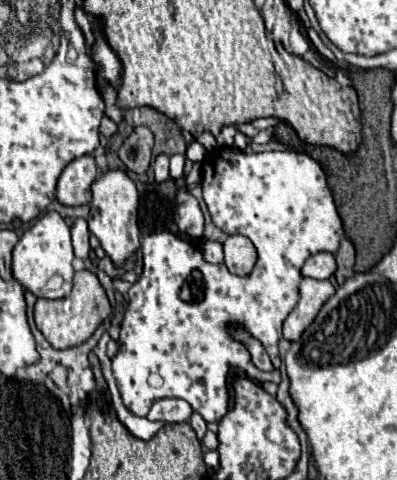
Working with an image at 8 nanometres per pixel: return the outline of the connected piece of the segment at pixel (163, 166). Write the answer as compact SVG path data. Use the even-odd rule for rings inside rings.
M158 155L154 159L154 175L156 175L158 183L170 179L170 175L168 175L168 157L166 155Z

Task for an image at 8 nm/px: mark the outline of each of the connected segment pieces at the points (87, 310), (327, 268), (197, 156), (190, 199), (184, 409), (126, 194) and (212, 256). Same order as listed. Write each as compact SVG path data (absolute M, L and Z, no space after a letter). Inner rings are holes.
M78 271L74 275L74 289L68 297L48 301L48 299L38 299L34 307L34 321L36 327L42 331L42 335L48 339L48 343L54 349L68 349L84 343L96 329L98 325L110 315L112 307L108 303L108 297L96 279L94 273L90 271Z
M316 253L302 267L302 275L312 279L330 279L334 271L336 271L336 261L332 253Z
M194 141L194 143L190 143L190 147L186 149L186 158L193 162L202 162L206 153L207 150L202 147L198 141Z
M182 187L178 191L178 229L192 239L200 239L204 233L204 215L196 197Z
M160 399L152 405L150 413L146 415L150 421L164 421L164 423L184 423L192 415L192 407L182 399Z
M120 169L106 171L92 185L88 229L98 237L102 249L112 259L114 267L122 267L126 259L140 249L140 227L138 227L138 191L134 181Z
M208 241L208 243L204 243L202 253L204 253L204 259L206 259L208 263L222 263L222 261L224 261L222 245L220 245L218 241Z

